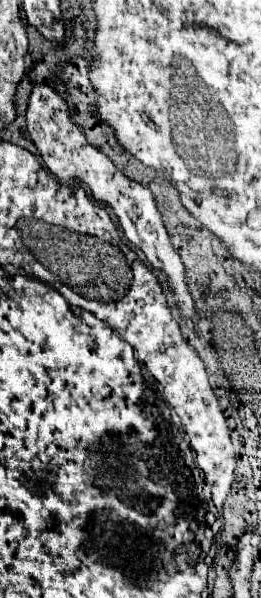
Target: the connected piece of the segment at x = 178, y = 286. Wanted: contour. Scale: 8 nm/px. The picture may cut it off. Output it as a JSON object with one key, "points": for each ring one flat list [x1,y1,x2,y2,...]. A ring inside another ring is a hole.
{"points":[[34,86,32,94,30,94,28,110,26,110,26,126,28,126,30,140,36,144,46,168,60,182,70,182,70,180,84,182,92,190,92,196,96,200,106,202,114,210,114,214,124,230,124,236,146,254,148,262,154,268,164,270,168,274,170,286,172,286,174,294,180,298,182,316,188,320,196,320,198,316,196,316,194,302,192,302,192,296,186,286,184,264,182,264,178,252,170,244,170,236,162,224,162,216,154,204,152,192,146,186,126,178,98,148,88,144,84,132,70,120,64,100,50,86]]}

